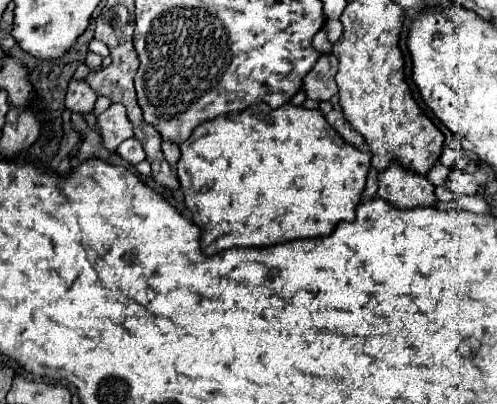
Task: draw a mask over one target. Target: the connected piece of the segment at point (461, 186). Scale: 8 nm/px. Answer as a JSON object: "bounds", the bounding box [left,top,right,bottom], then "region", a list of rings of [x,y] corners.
{"bounds":[446,168,478,194],"region":[[[452,168],[448,178],[446,178],[446,186],[456,192],[456,194],[476,194],[478,192],[478,180],[474,174],[468,174],[464,170]]]}

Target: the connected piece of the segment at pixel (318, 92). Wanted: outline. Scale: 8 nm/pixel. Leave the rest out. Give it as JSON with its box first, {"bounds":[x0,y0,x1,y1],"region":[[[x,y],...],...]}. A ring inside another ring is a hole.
{"bounds":[302,54,338,100],"region":[[[322,54],[314,68],[306,74],[302,90],[306,92],[306,98],[312,100],[330,100],[338,88],[334,84],[334,76],[338,72],[338,58],[334,54]]]}

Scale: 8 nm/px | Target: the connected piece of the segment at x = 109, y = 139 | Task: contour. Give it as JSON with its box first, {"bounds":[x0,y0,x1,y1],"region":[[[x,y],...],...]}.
{"bounds":[98,104,132,152],"region":[[[112,104],[106,112],[102,112],[98,116],[98,126],[102,132],[102,140],[104,140],[104,148],[108,152],[116,152],[116,148],[132,136],[132,128],[130,128],[130,120],[126,118],[126,108],[122,108],[122,104]]]}

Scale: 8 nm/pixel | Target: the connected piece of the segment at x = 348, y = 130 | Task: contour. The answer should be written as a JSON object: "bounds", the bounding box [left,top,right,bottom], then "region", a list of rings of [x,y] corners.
{"bounds":[326,110,364,148],"region":[[[340,110],[328,112],[328,114],[326,114],[326,122],[328,122],[348,144],[352,144],[352,146],[356,146],[356,148],[362,148],[362,146],[364,146],[364,138],[346,122],[346,118],[342,116]]]}

